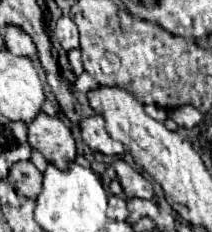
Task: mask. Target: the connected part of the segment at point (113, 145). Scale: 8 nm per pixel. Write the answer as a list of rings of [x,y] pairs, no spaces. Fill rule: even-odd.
[[[97,114],[81,120],[81,134],[83,134],[83,142],[95,152],[103,152],[107,156],[117,156],[117,154],[125,152],[123,144],[117,144],[117,140],[113,140],[105,132],[103,120]]]

